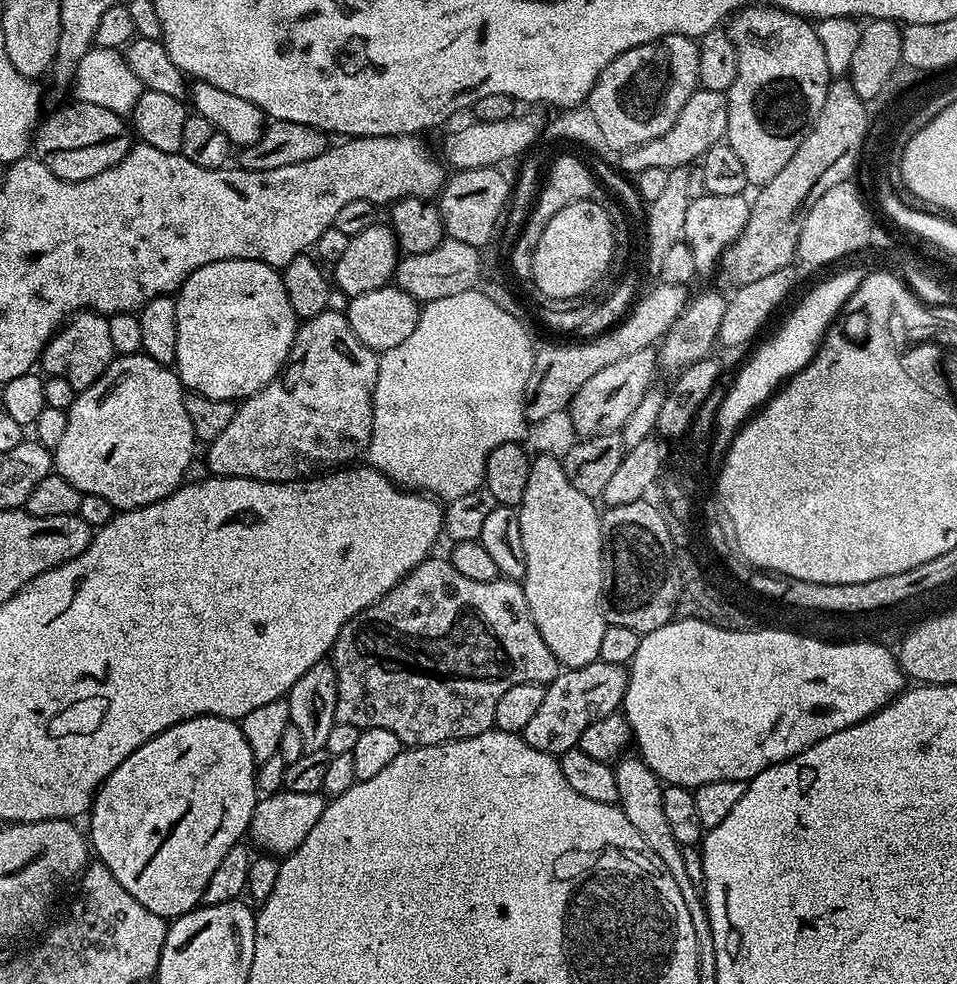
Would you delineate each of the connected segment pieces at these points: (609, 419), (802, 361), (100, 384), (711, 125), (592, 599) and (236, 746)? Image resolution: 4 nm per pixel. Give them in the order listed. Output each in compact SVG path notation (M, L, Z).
M643 347L637 353L623 357L621 361L598 370L597 374L585 383L568 407L575 433L582 438L613 435L620 431L633 416L642 396L653 385L654 374L658 369L659 353L655 347Z
M844 268L833 276L825 278L821 284L816 284L796 304L796 309L784 320L784 325L745 362L740 373L728 384L728 393L718 406L716 430L712 433L713 443L721 453L728 451L736 431L747 422L749 416L767 404L768 399L789 380L806 367L824 341L824 335L835 320L837 314L843 310L844 303L852 297L858 286L864 285L865 269Z
M143 354L116 356L111 366L89 388L81 388L77 391L76 400L69 406L66 430L62 433L62 442L58 442L58 446L54 450L55 475L66 478L66 482L70 482L70 486L74 486L85 496L106 498L106 502L110 502L113 509L116 510L141 508L142 506L150 506L159 500L165 500L171 492L175 492L184 483L186 470L190 466L192 459L197 455L196 447L198 447L198 441L194 430L190 426L190 414L186 414L185 395L186 389L184 385L180 383L179 376L169 365L154 362L154 358Z
M697 87L696 93L682 108L678 122L662 138L654 138L650 142L640 144L637 148L627 149L620 160L619 167L625 173L635 174L642 170L650 170L650 166L659 168L688 168L695 165L715 144L721 143L728 135L728 98L725 93L715 92Z
M537 455L532 460L530 478L526 478L526 494L522 494L522 502L518 506L520 529L522 530L522 550L526 550L526 570L524 571L522 587L526 594L528 609L534 618L534 626L538 626L538 634L542 634L542 642L546 642L546 646L550 646L550 654L554 654L554 658L558 658L558 662L565 669L581 668L599 660L598 650L602 646L602 634L606 627L602 607L604 594L604 551L602 550L602 530L600 529L602 512L601 509L596 509L596 504L597 501L593 497L582 494L582 490L578 490L578 486L574 486L574 482L570 482L570 478L566 478L566 470L561 457Z
M196 716L178 726L170 726L162 734L150 738L150 742L138 746L138 750L134 750L134 754L130 754L130 758L126 758L126 762L122 762L116 767L97 790L96 799L93 800L90 809L92 821L89 822L88 828L86 827L87 835L90 837L90 848L95 859L99 863L105 864L110 870L110 874L114 874L114 878L118 878L122 890L126 890L126 894L134 894L134 898L138 898L138 902L142 902L142 906L146 906L146 910L165 918L175 918L192 911L203 901L206 882L210 882L210 877L214 875L214 870L218 870L222 858L226 858L226 853L236 844L241 843L249 831L258 801L257 767L258 762L250 750L250 742L246 742L240 725L235 720L223 720L221 716Z

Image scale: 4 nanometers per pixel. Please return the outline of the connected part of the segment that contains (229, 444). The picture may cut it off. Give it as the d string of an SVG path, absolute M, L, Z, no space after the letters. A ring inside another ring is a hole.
M327 311L303 321L297 327L296 341L280 372L266 387L247 397L237 407L226 430L207 445L209 473L284 484L288 480L306 480L351 465L355 456L365 455L370 442L372 395L379 369L379 355L358 342L358 334L350 330L345 313Z

